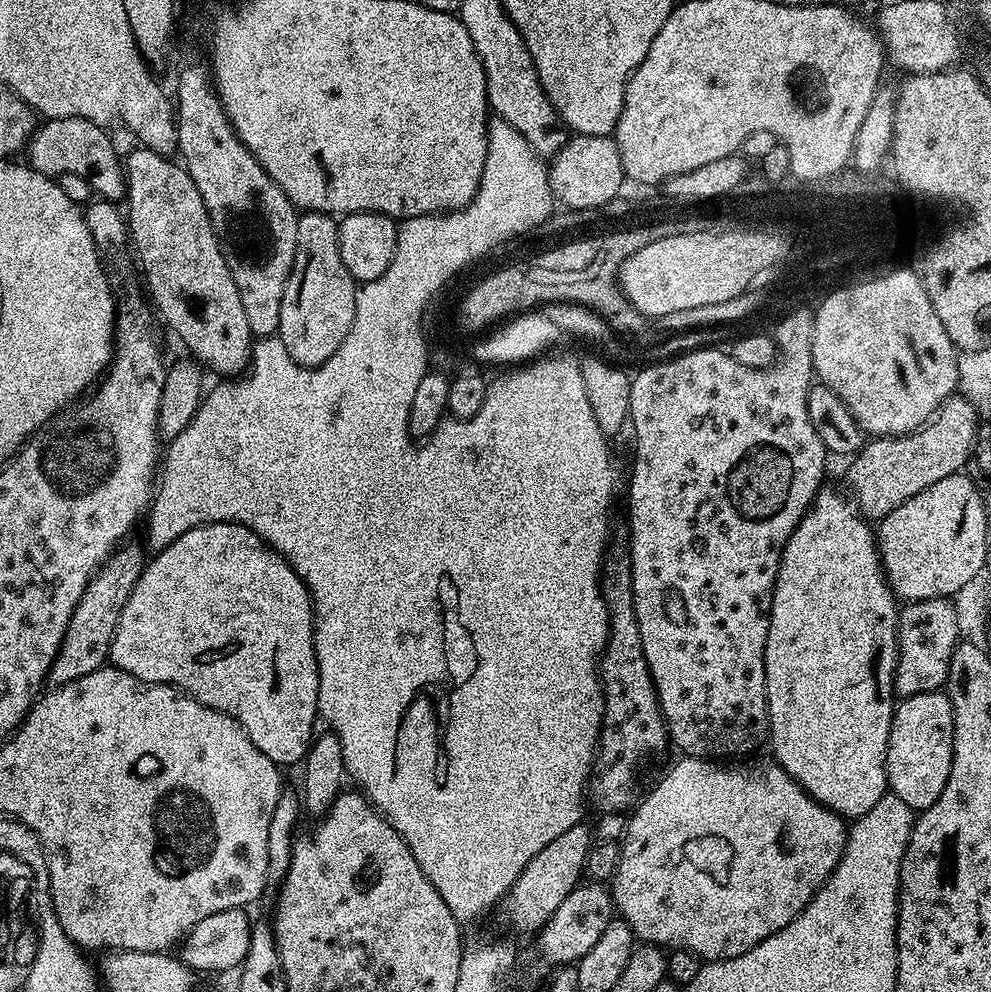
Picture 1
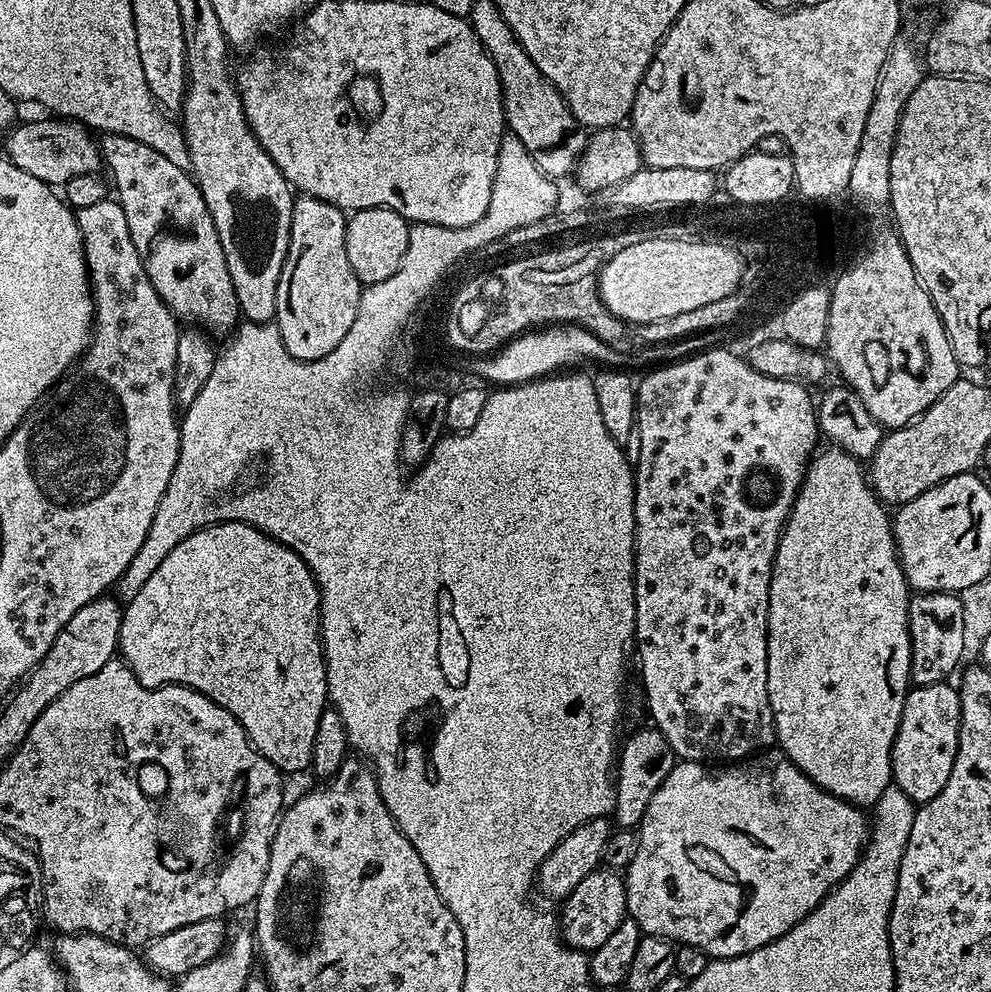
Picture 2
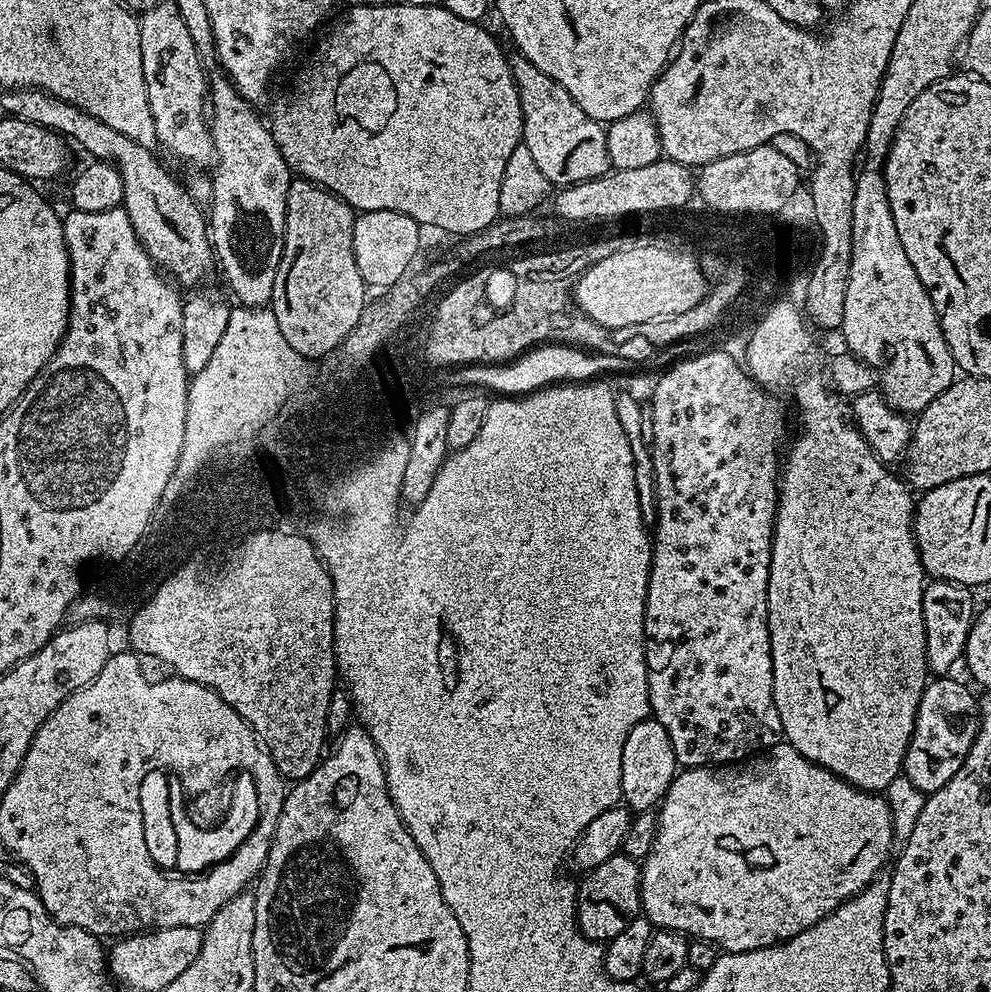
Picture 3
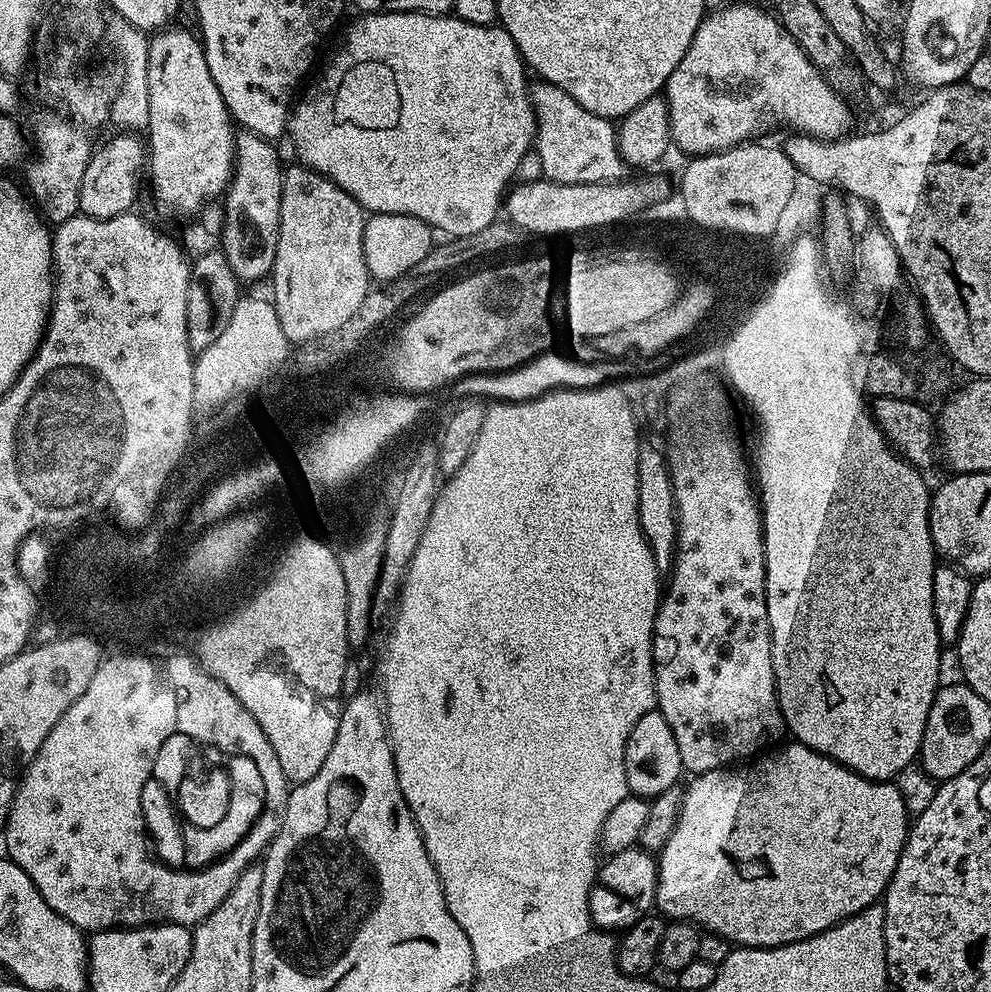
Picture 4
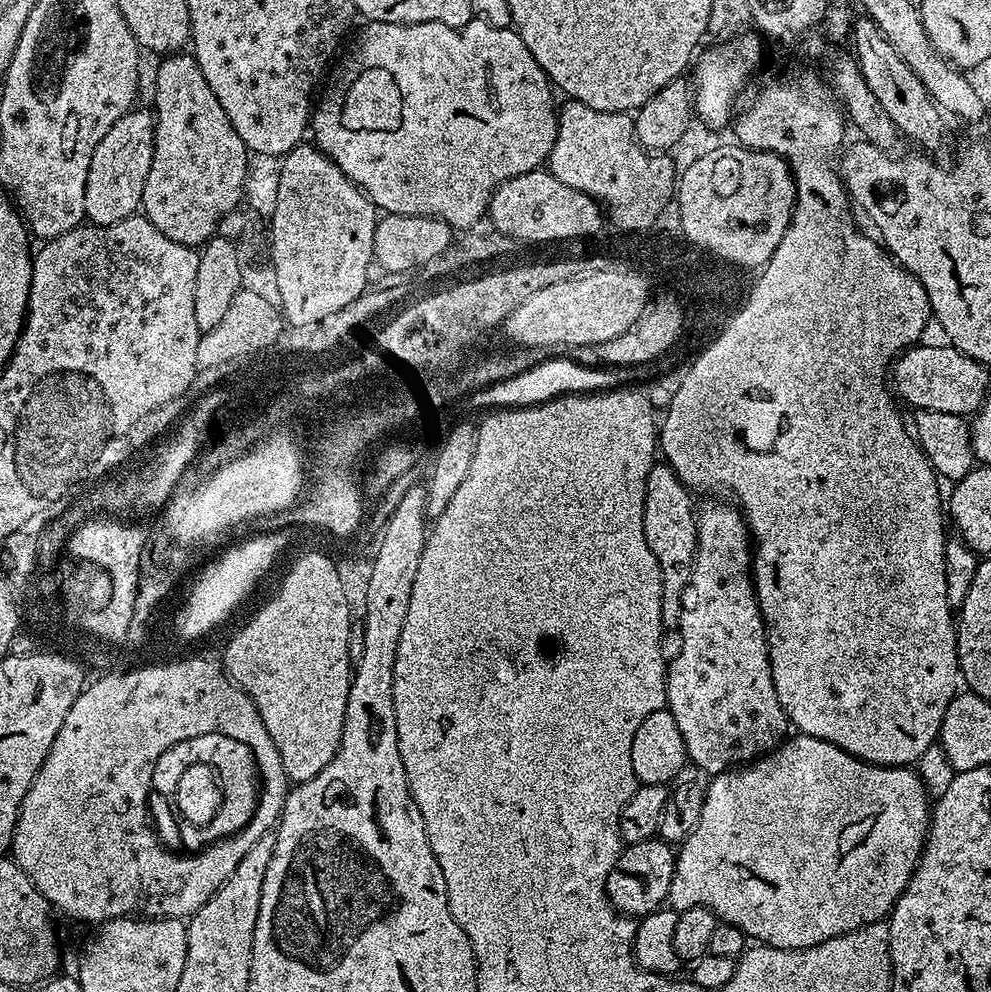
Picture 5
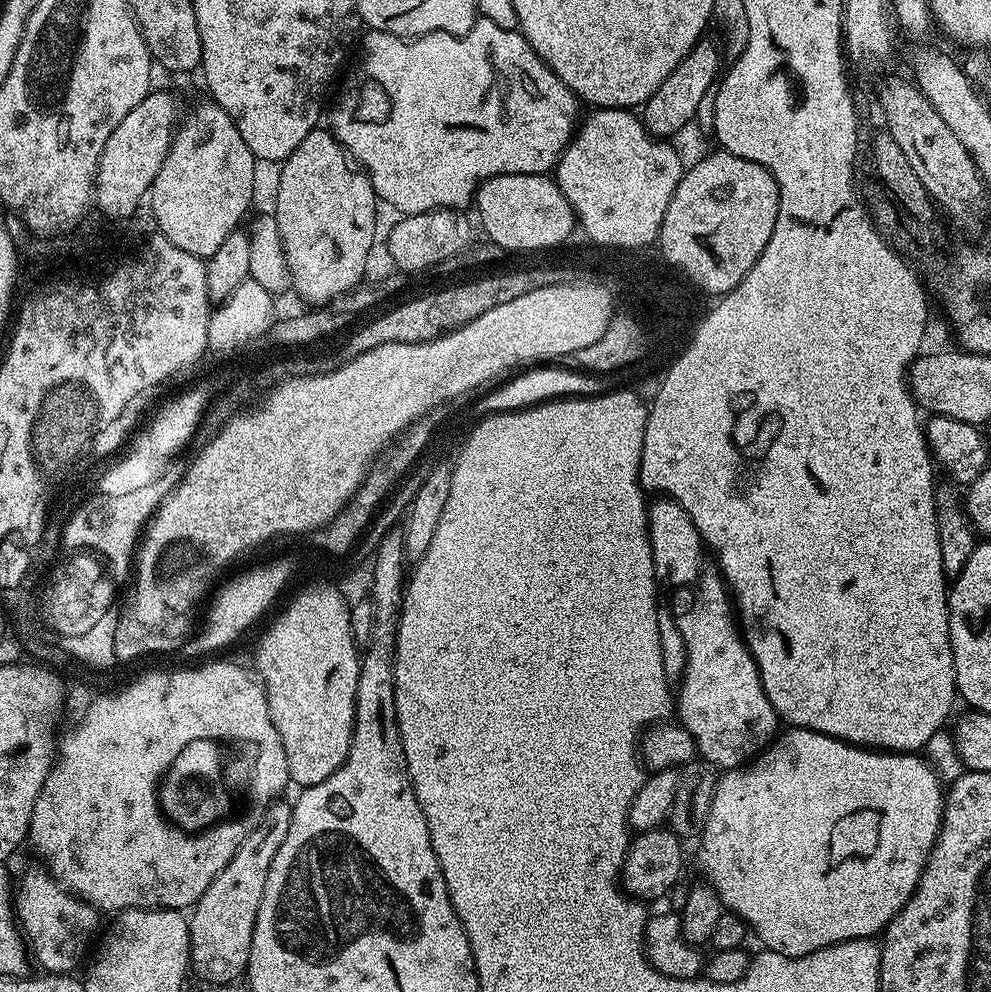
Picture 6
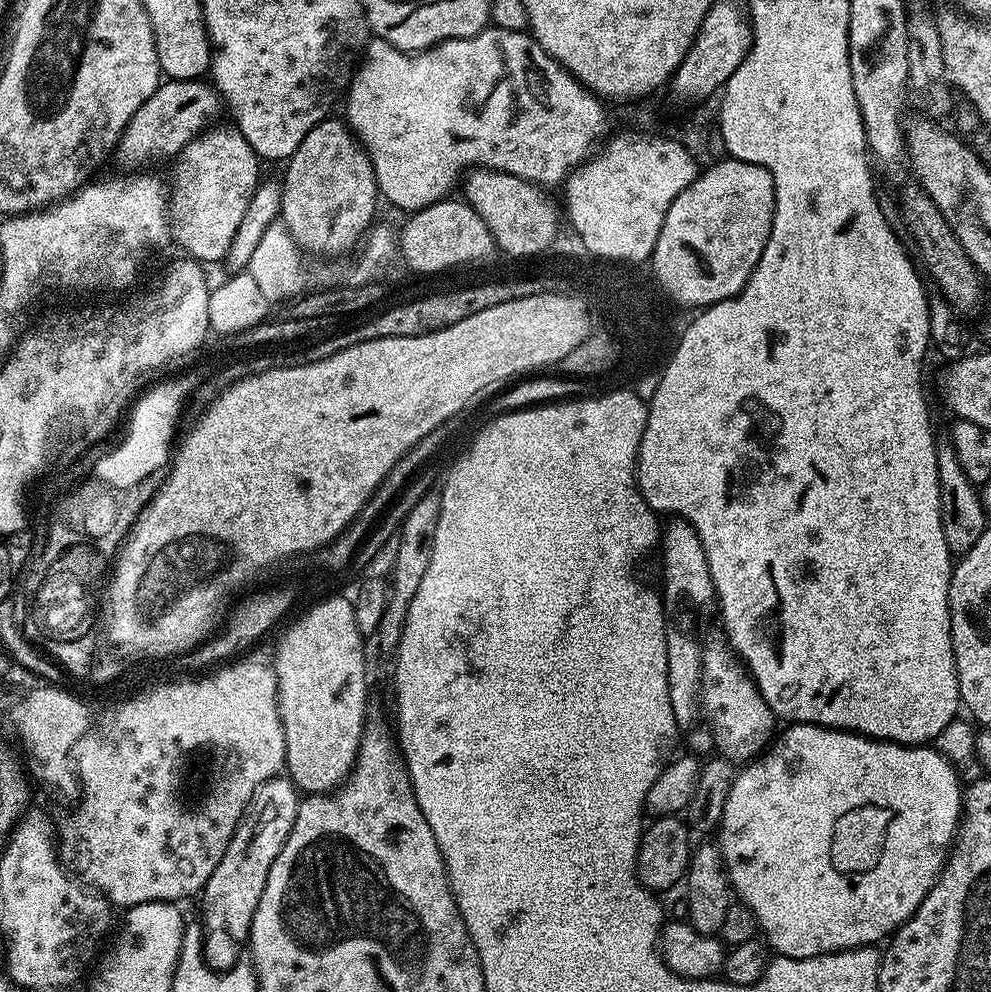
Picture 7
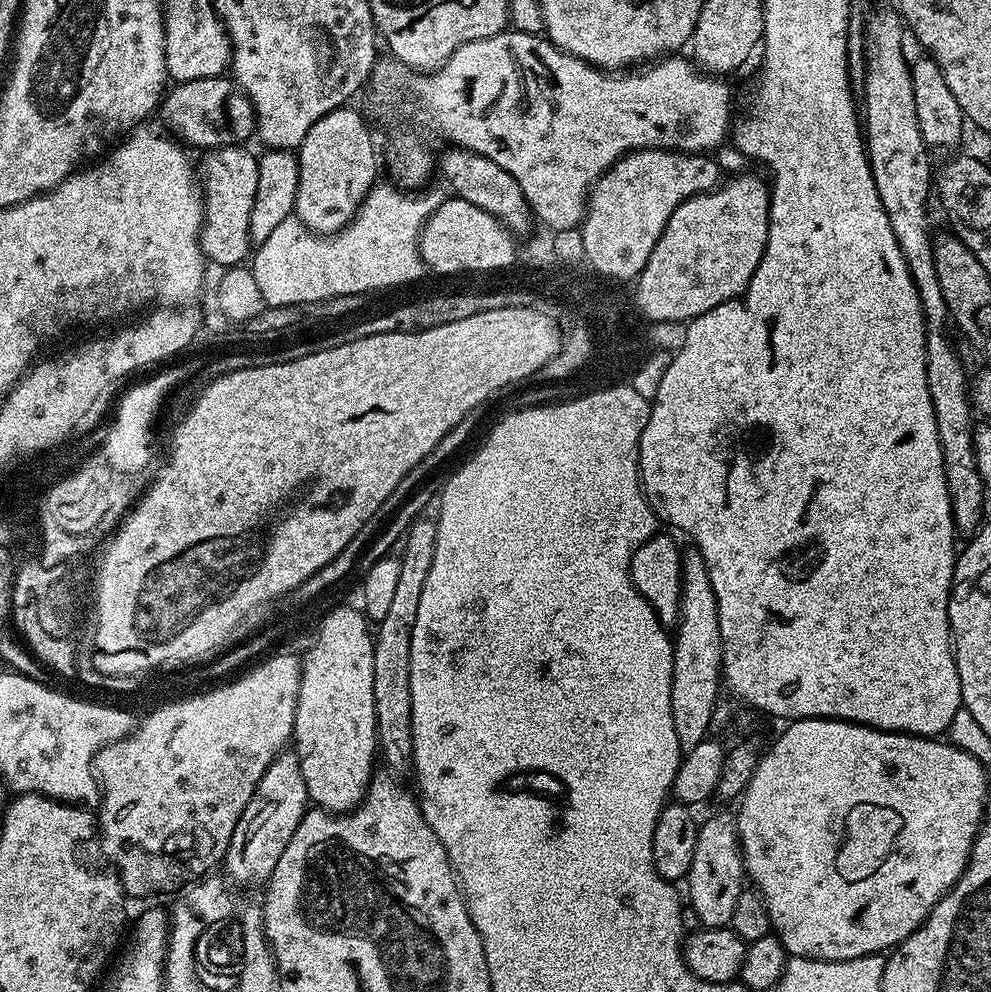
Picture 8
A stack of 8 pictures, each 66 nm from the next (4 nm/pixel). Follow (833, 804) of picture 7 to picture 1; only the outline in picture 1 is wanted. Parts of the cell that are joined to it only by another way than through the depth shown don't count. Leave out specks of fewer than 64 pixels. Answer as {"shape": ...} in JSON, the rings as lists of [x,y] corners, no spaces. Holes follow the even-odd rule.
{"shape":[[[680,758],[657,782],[656,788],[649,790],[648,797],[645,800],[643,797],[635,805],[634,811],[627,817],[627,828],[620,844],[620,860],[610,879],[610,891],[615,911],[630,926],[637,941],[658,944],[665,950],[690,950],[704,962],[729,960],[738,954],[746,954],[746,950],[758,946],[758,942],[770,938],[770,934],[778,934],[782,926],[794,922],[794,918],[798,918],[798,914],[802,914],[802,910],[814,898],[816,891],[828,881],[844,853],[849,825],[845,817],[819,804],[798,781],[786,774],[784,767],[776,763],[775,759],[767,759],[749,768],[723,768],[720,762]]]}

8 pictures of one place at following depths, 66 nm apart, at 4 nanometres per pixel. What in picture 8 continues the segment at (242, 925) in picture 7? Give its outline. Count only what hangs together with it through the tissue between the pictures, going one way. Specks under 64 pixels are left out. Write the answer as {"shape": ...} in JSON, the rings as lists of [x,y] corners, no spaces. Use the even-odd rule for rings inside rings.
{"shape":[[[285,750],[266,766],[266,774],[262,774],[242,818],[238,818],[238,826],[234,826],[230,846],[222,861],[223,875],[237,889],[248,888],[251,884],[267,885],[274,874],[274,866],[278,866],[278,858],[282,858],[282,850],[286,850],[286,842],[294,838],[294,830],[298,830],[298,822],[302,822],[309,808],[306,782],[296,753]]]}

